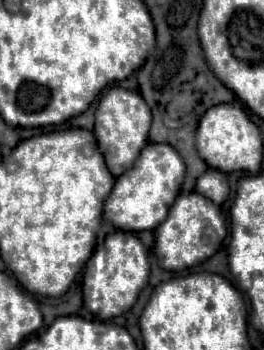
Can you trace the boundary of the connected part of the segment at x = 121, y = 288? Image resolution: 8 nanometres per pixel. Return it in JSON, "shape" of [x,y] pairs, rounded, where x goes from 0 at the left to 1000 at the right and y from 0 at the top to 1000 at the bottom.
{"shape":[[[428,663],[398,674],[386,700],[371,703],[333,743],[322,766],[322,783],[311,811],[314,829],[314,874],[360,897],[383,914],[420,914],[481,886],[496,886],[496,874],[511,869],[527,834],[557,817],[564,800],[564,749],[557,749],[557,720],[549,703],[534,697],[534,686],[504,669],[504,663]]]}

